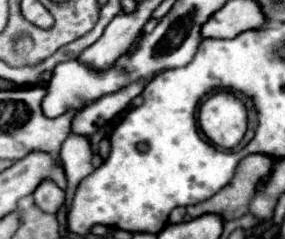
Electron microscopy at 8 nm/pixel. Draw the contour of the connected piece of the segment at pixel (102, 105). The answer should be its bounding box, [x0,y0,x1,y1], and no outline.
[72,81,146,137]

